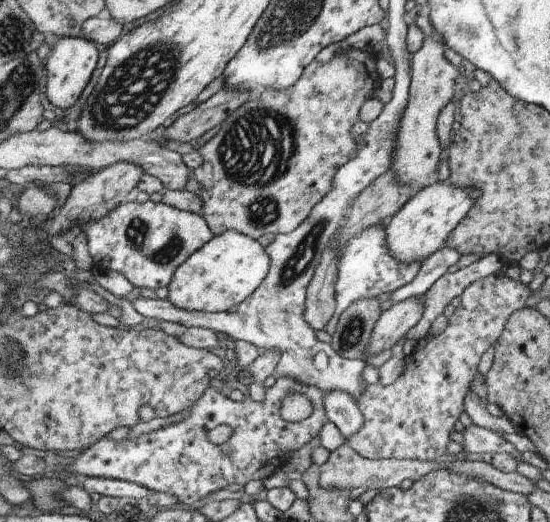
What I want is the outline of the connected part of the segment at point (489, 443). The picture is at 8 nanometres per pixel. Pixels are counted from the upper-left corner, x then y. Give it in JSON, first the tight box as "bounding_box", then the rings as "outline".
{"bounding_box":[461,424,516,454],"outline":[[[473,424],[471,428],[465,430],[465,438],[461,443],[465,451],[471,454],[497,454],[498,452],[515,452],[516,448],[505,440],[502,434],[478,427]]]}

